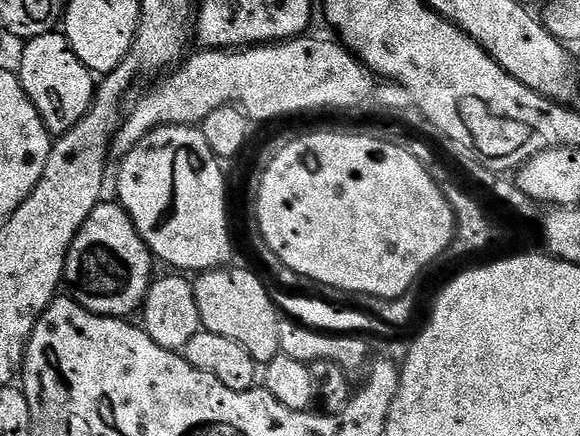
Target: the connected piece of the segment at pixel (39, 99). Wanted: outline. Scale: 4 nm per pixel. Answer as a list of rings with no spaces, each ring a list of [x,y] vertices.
[[[59,30],[29,39],[23,47],[18,66],[22,89],[26,89],[34,109],[38,109],[48,134],[53,137],[65,135],[86,117],[96,96],[97,76],[78,61],[78,53],[74,53],[70,41]]]

